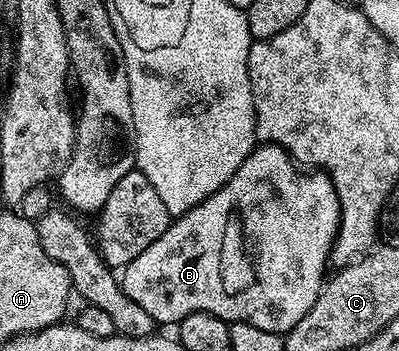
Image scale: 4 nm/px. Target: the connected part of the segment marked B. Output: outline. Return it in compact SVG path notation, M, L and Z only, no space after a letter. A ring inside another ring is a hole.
M259 143L216 194L177 217L144 254L136 254L133 262L121 269L122 293L148 310L159 325L177 326L188 314L203 312L229 325L247 324L256 330L285 334L312 310L321 294L339 226L340 202L330 177L321 170L307 174L280 146Z

